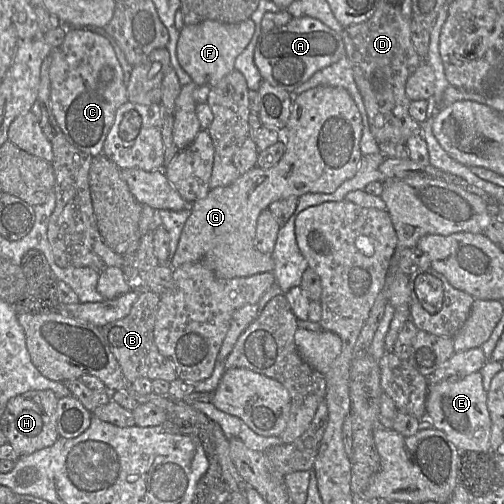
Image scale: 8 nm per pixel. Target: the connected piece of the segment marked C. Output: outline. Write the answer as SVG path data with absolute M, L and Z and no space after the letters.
M67 28L62 45L52 50L49 74L52 111L68 141L93 157L103 154L116 111L129 101L123 69L111 43L99 33Z

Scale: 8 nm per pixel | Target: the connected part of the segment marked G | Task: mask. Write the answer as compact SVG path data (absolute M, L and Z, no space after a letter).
M318 85L294 97L288 122L282 131L285 152L280 161L269 169L256 166L240 174L232 184L212 188L205 198L191 203L191 213L181 232L177 250L170 259L170 266L176 268L186 262L204 260L220 279L273 272L272 255L260 252L254 244L260 213L269 208L272 202L291 196L299 198L306 193L330 194L343 182L352 178L362 157L360 151L362 128L360 112L348 91L342 87Z

